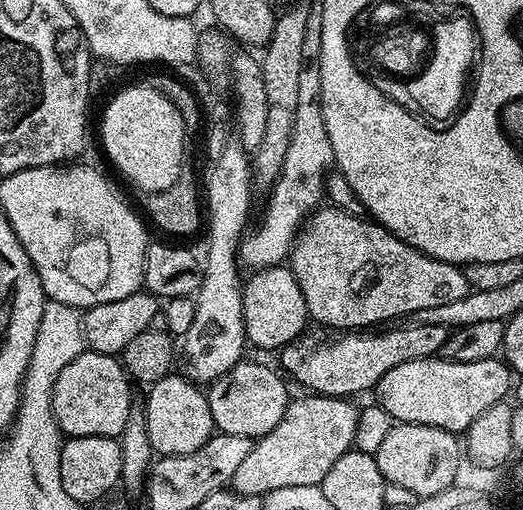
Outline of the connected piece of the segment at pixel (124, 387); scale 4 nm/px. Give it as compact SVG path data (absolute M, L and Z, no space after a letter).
M84 349L77 360L61 368L61 376L57 376L53 384L51 411L60 431L67 438L105 436L118 439L133 409L131 386L132 379L128 378L122 361L116 355Z

